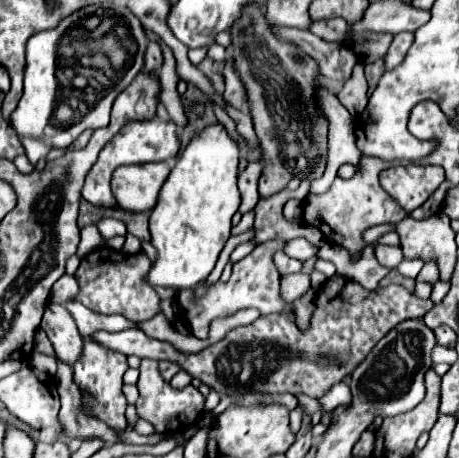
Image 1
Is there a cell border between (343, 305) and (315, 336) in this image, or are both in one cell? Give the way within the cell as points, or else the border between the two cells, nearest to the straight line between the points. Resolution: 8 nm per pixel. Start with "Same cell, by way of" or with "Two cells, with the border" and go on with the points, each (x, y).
Same cell, by way of (322, 315)

